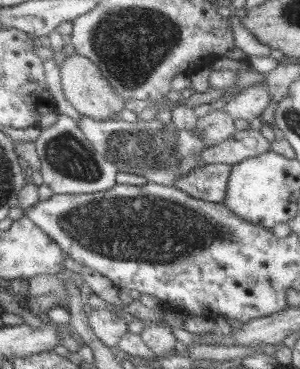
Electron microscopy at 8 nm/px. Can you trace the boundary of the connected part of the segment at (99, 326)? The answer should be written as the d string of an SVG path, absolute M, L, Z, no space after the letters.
M93 310L89 316L90 326L104 345L116 350L128 331L126 319L116 315L113 310Z

